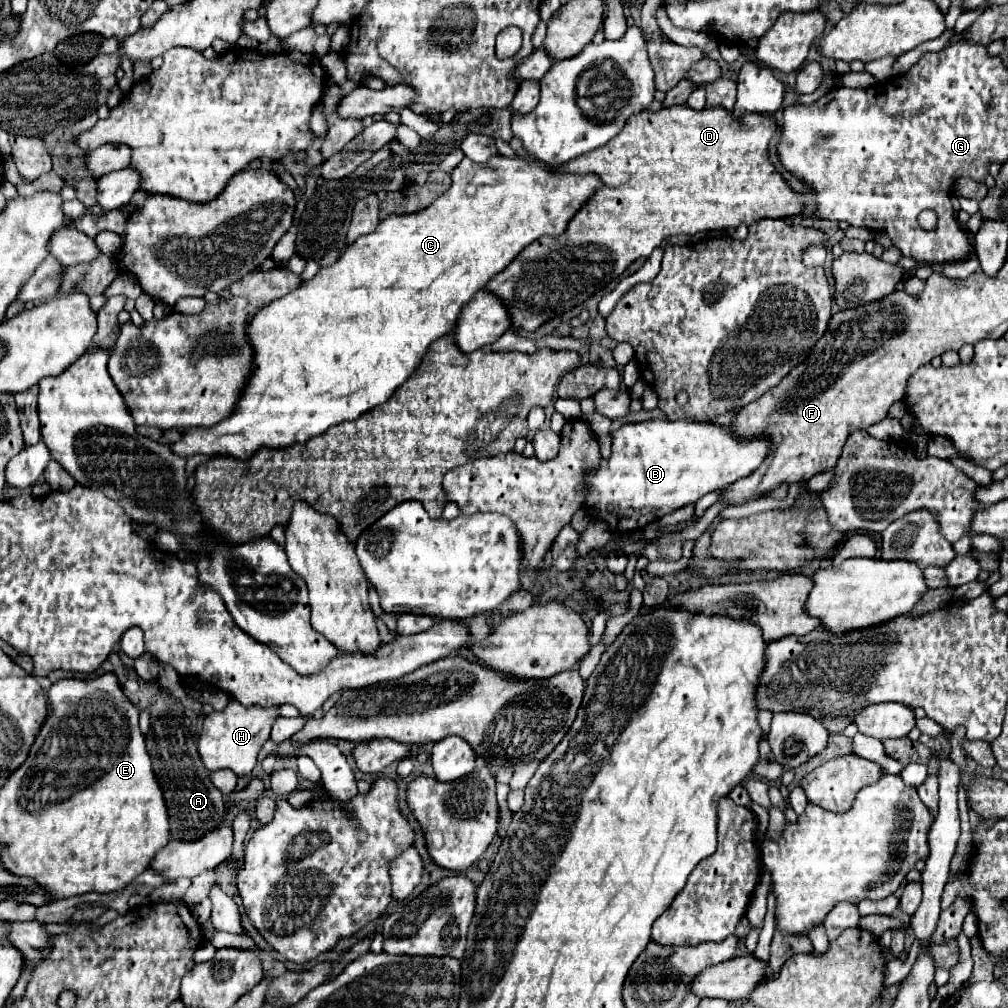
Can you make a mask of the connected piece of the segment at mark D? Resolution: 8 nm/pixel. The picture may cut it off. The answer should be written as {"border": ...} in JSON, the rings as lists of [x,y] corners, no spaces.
{"border":[[[669,106],[663,108],[659,112],[643,112],[643,114],[633,114],[631,122],[627,122],[627,126],[623,128],[621,134],[617,134],[611,142],[607,142],[605,146],[599,146],[595,150],[591,150],[591,154],[583,154],[583,158],[575,158],[575,162],[569,162],[567,166],[559,166],[559,172],[595,172],[601,176],[601,180],[605,180],[605,188],[599,190],[577,214],[575,218],[571,218],[565,234],[561,234],[559,238],[539,238],[535,240],[531,246],[527,246],[527,250],[523,250],[523,254],[519,254],[519,258],[515,258],[515,262],[511,262],[511,266],[507,266],[507,270],[499,272],[499,276],[495,276],[485,288],[491,290],[493,294],[499,294],[499,298],[505,298],[507,308],[511,310],[511,318],[513,318],[513,328],[517,330],[527,330],[533,332],[537,330],[543,322],[585,304],[595,292],[603,290],[609,282],[617,280],[631,262],[635,262],[637,258],[649,258],[649,254],[653,252],[653,248],[657,248],[667,236],[675,236],[675,234],[687,234],[693,236],[697,232],[711,232],[711,230],[725,230],[725,228],[733,228],[739,224],[755,224],[757,220],[763,218],[791,218],[797,214],[803,214],[805,204],[803,204],[803,194],[795,192],[787,180],[777,172],[775,164],[771,164],[769,158],[769,142],[773,138],[777,130],[777,122],[773,116],[769,114],[747,114],[743,118],[733,118],[731,112],[727,112],[723,106],[713,106],[713,108],[703,108],[703,110],[691,110],[689,106]]]}

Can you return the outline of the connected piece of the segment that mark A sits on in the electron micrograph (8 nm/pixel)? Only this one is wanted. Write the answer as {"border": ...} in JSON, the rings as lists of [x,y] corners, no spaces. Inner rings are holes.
{"border":[[[151,712],[151,728],[147,732],[147,750],[153,758],[153,770],[163,786],[171,812],[171,836],[175,840],[195,840],[207,830],[219,826],[225,818],[223,794],[213,786],[205,770],[193,736],[185,724],[185,712]]]}

